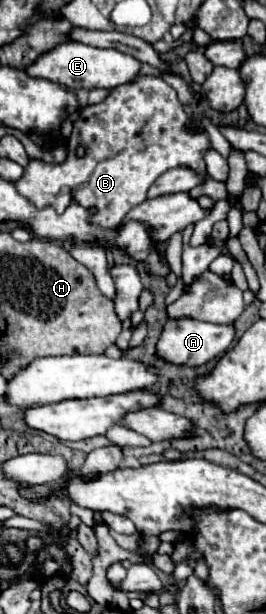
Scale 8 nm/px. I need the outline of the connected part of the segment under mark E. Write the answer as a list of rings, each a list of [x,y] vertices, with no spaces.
[[[64,42],[58,44],[54,50],[42,54],[32,66],[26,68],[26,72],[34,78],[46,78],[46,80],[56,80],[56,84],[64,84],[64,88],[76,88],[76,90],[92,90],[92,88],[106,88],[112,90],[120,84],[128,84],[138,78],[140,74],[140,62],[124,52],[118,50],[104,50],[104,48],[94,48],[82,42]]]

